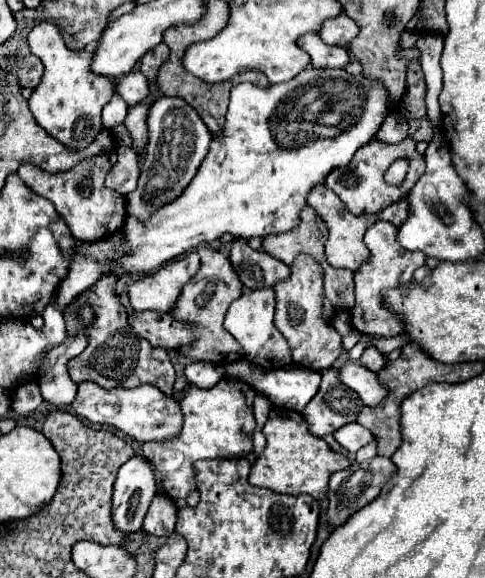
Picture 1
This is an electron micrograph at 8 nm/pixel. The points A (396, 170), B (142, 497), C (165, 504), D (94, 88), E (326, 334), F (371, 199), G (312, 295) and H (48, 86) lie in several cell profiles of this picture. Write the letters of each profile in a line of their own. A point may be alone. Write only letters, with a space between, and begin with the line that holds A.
A
B
C
D H
E G
F

